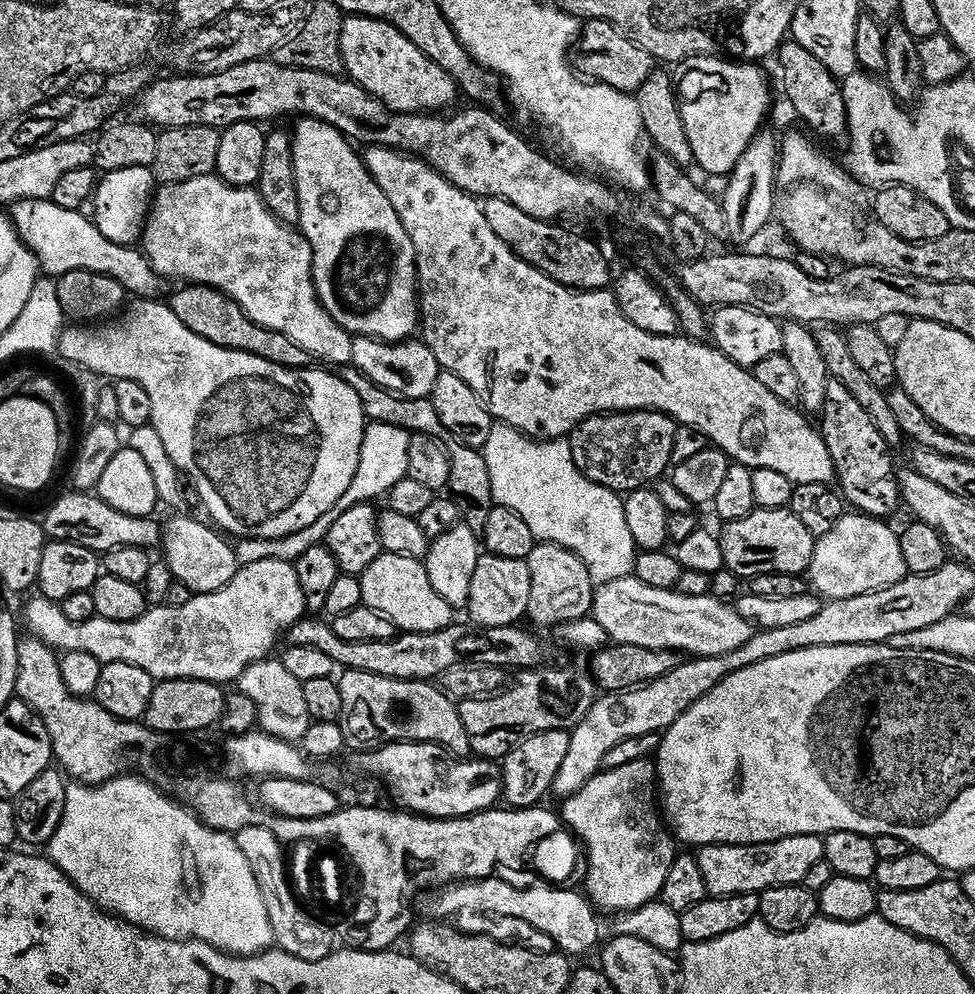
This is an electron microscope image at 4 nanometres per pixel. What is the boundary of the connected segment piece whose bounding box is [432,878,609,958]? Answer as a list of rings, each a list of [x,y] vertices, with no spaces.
[[[500,879],[473,880],[445,887],[444,893],[432,904],[432,912],[437,916],[433,917],[440,922],[447,921],[444,920],[447,916],[501,916],[504,920],[525,920],[530,927],[537,928],[544,936],[549,936],[560,947],[557,949],[561,953],[572,958],[584,956],[596,947],[599,949],[602,941],[609,935],[608,928],[604,925],[605,917],[597,911],[587,895],[580,893],[579,896],[578,893],[564,888],[568,886],[528,888],[523,892]]]

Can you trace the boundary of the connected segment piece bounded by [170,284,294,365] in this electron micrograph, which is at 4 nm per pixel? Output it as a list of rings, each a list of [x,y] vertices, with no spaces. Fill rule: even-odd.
[[[192,284],[181,288],[184,288],[181,292],[173,294],[170,306],[174,314],[178,314],[178,322],[194,330],[198,338],[206,338],[206,342],[214,342],[214,346],[266,358],[275,364],[287,365],[289,363],[288,355],[294,352],[294,345],[282,334],[271,332],[269,328],[255,324],[242,310],[242,306],[238,306],[238,302],[225,296],[220,289],[209,288],[206,284]]]

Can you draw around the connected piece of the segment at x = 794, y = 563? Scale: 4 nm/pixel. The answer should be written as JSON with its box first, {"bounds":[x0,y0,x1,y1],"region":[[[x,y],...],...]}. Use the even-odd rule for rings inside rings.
{"bounds":[718,508,817,582],"region":[[[757,508],[738,522],[724,524],[722,530],[724,533],[719,533],[718,539],[722,546],[724,567],[744,582],[777,576],[803,577],[814,558],[817,537],[812,536],[788,508]]]}

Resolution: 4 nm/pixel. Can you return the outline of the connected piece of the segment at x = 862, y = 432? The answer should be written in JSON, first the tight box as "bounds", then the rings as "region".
{"bounds":[818,379,901,518],"region":[[[829,379],[826,390],[826,402],[823,412],[819,413],[818,431],[824,437],[830,450],[830,458],[834,458],[838,488],[845,501],[852,504],[857,513],[877,518],[892,518],[896,507],[901,507],[900,483],[896,480],[898,464],[892,461],[893,449],[882,438],[882,434],[866,410],[862,410],[858,398],[850,395],[850,390],[842,386],[842,382]]]}

